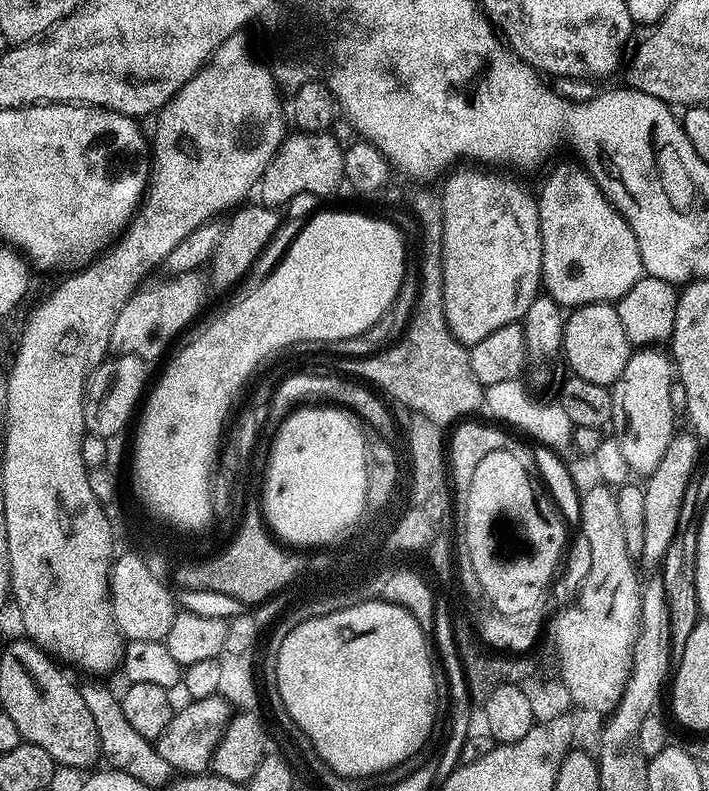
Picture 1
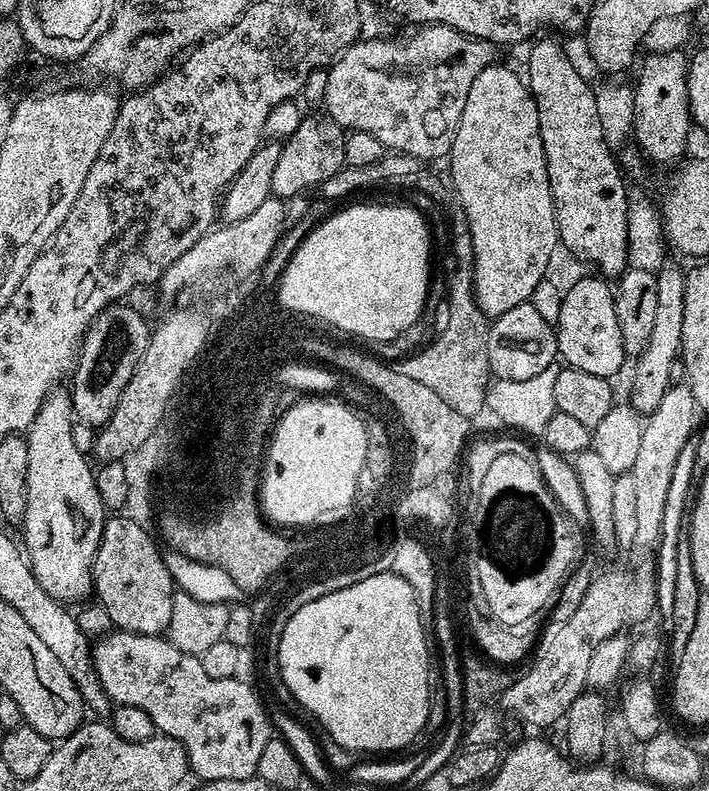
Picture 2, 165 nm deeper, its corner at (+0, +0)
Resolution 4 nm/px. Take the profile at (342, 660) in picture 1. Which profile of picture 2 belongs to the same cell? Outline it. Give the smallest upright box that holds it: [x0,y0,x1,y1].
[276,570,432,754]

